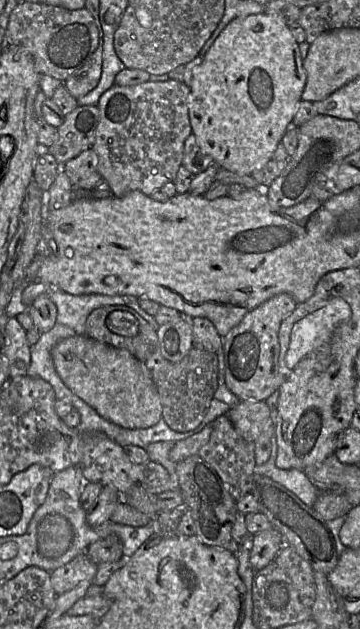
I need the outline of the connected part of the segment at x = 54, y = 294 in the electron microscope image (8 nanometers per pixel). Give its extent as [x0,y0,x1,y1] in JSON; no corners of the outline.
[48,288,159,335]

